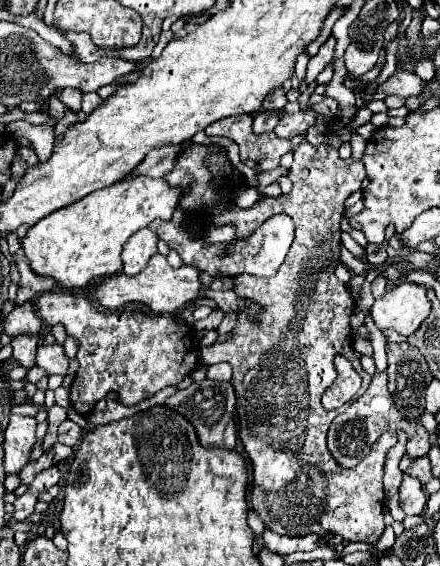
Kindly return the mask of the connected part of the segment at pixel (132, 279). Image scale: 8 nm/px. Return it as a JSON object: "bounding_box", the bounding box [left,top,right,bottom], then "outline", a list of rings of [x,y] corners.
{"bounding_box":[94,254,202,314],"outline":[[[156,254],[150,258],[148,266],[136,276],[114,274],[114,276],[104,278],[94,288],[94,296],[96,296],[96,302],[100,302],[110,312],[124,310],[130,304],[144,304],[154,314],[174,314],[174,312],[184,310],[184,306],[192,304],[198,298],[198,294],[202,290],[202,284],[198,282],[198,274],[200,274],[200,270],[194,266],[172,268],[162,254]]]}

